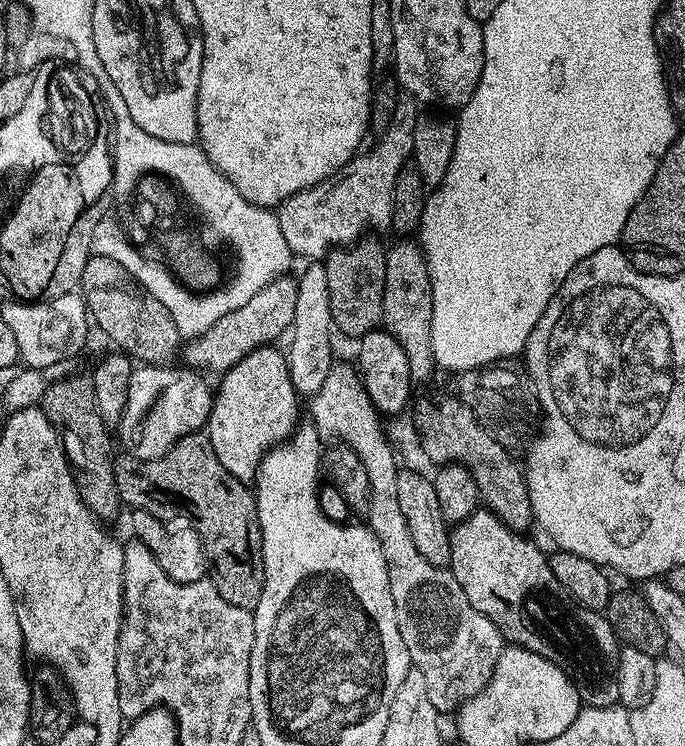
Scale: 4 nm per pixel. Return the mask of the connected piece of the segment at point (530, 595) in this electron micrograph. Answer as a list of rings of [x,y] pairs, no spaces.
[[[477,510],[464,519],[460,524],[455,525],[450,532],[452,538],[452,562],[450,570],[454,574],[454,578],[458,578],[458,586],[462,586],[462,590],[466,594],[466,598],[470,598],[470,606],[474,606],[474,610],[481,612],[483,616],[488,616],[490,622],[494,622],[494,626],[501,634],[504,635],[505,641],[511,642],[517,648],[525,648],[534,654],[542,654],[542,658],[546,658],[550,662],[554,662],[554,666],[558,666],[570,678],[570,682],[574,682],[574,686],[578,690],[581,701],[589,708],[605,708],[619,701],[619,678],[617,676],[617,668],[619,666],[620,649],[622,647],[616,635],[612,633],[612,627],[607,616],[592,612],[588,608],[584,608],[581,604],[569,598],[566,590],[562,590],[562,586],[558,586],[558,578],[554,578],[554,574],[548,565],[548,556],[538,545],[532,540],[527,540],[527,535],[516,532],[513,528],[504,525],[494,513],[487,510]]]

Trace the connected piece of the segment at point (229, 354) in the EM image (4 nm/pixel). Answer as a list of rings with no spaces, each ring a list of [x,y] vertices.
[[[290,276],[280,277],[254,294],[244,307],[224,314],[203,335],[189,339],[182,350],[183,361],[194,370],[212,370],[215,374],[222,374],[234,367],[246,354],[273,343],[283,331],[285,333],[291,327],[296,306],[296,280]]]

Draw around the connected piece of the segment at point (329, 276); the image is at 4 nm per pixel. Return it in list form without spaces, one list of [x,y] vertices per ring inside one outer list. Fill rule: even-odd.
[[[365,234],[359,240],[342,248],[333,248],[323,261],[326,270],[326,290],[330,290],[330,310],[332,322],[337,333],[344,336],[359,338],[368,332],[375,332],[381,327],[384,315],[382,314],[382,294],[386,282],[386,248],[375,240],[375,235]]]

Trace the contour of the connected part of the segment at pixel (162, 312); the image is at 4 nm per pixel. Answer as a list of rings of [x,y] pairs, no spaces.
[[[89,255],[78,285],[87,304],[91,319],[113,340],[117,349],[131,356],[133,361],[144,364],[168,366],[177,358],[182,337],[170,310],[158,302],[114,258]]]

